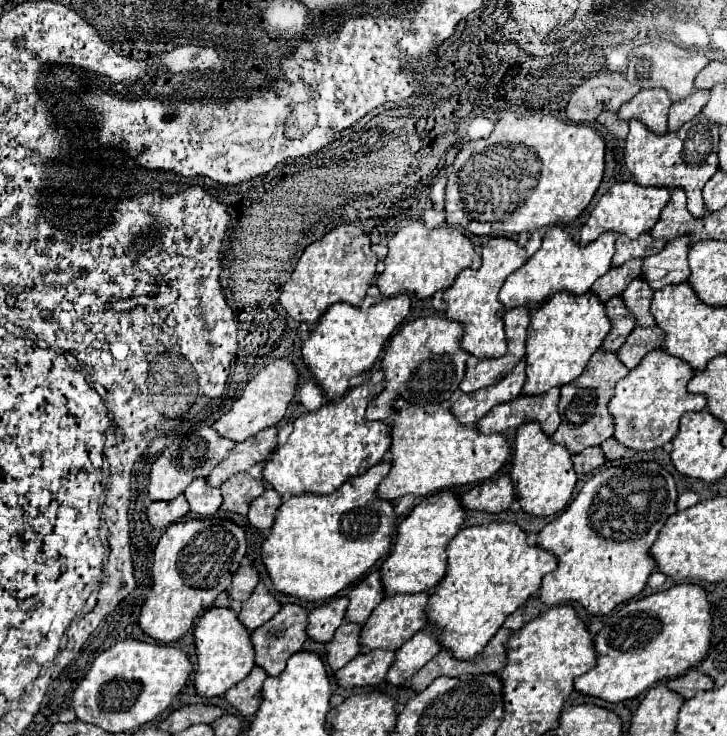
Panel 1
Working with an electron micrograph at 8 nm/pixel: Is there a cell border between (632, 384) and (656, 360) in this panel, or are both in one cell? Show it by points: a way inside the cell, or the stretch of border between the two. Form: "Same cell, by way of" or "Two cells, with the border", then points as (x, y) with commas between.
Same cell, by way of (634, 378)

